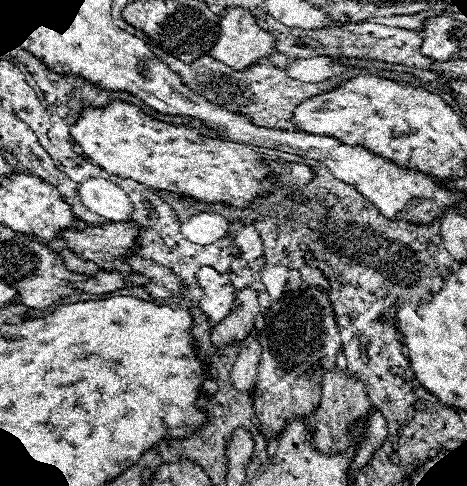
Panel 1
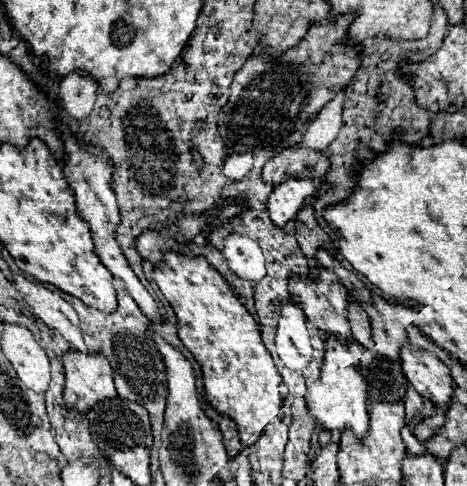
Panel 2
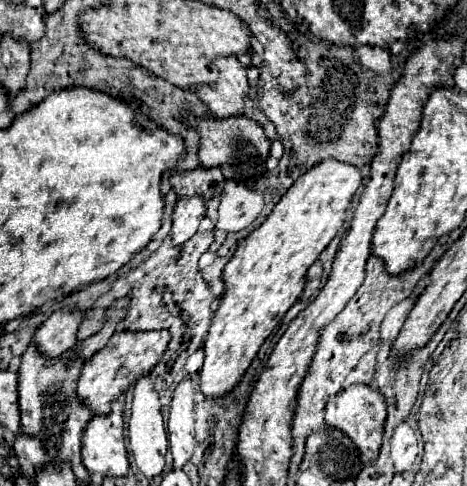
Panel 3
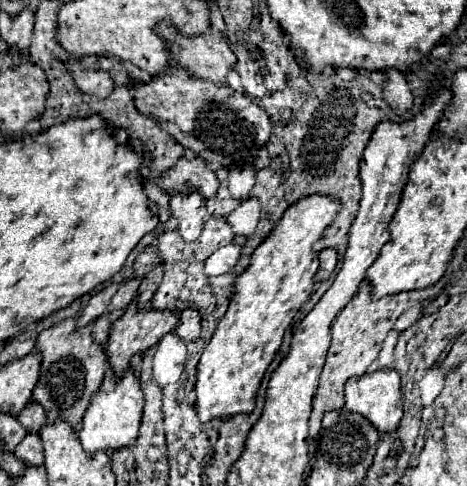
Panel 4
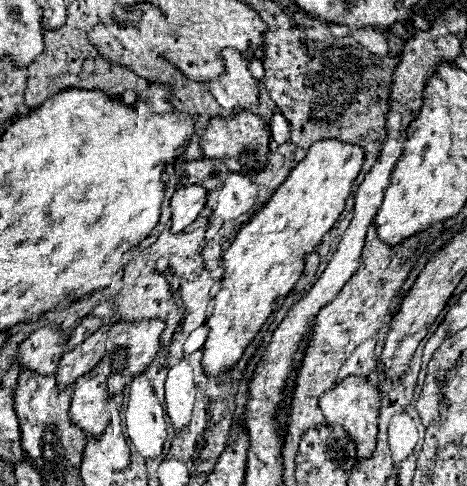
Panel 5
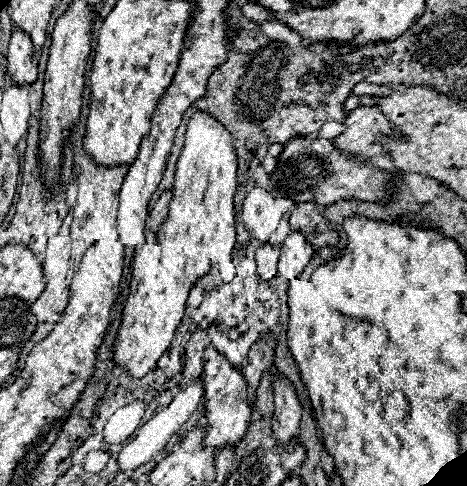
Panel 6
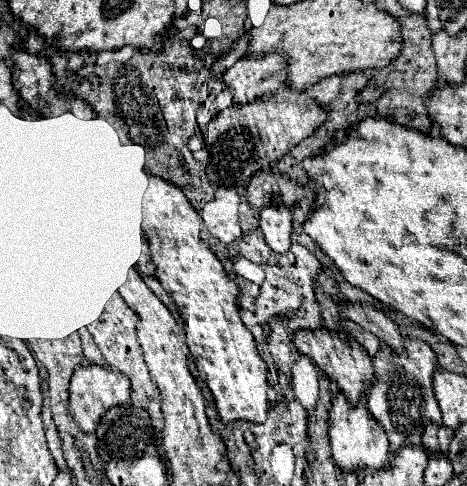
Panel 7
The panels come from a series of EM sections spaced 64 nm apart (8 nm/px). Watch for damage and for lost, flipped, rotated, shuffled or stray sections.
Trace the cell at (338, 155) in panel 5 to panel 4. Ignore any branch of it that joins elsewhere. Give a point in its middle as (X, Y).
(266, 297)

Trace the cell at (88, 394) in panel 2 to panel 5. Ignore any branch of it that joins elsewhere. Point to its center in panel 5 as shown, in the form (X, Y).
(354, 404)

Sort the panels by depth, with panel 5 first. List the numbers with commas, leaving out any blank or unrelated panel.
5, 3, 6, 7, 4, 1, 2

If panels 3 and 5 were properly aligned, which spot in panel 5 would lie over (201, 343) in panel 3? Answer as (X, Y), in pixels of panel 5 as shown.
(202, 330)

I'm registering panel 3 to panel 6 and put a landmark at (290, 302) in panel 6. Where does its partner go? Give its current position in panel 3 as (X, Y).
(142, 241)

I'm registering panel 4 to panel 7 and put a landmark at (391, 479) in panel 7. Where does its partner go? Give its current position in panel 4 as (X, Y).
(74, 468)

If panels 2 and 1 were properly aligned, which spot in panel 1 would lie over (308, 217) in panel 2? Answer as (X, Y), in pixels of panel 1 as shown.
(191, 297)

